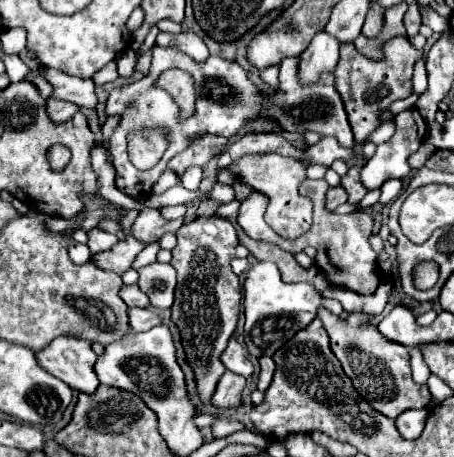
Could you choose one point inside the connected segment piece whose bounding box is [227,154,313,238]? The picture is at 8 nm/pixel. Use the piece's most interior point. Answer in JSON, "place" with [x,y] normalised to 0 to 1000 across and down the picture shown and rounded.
{"place":[610,387]}

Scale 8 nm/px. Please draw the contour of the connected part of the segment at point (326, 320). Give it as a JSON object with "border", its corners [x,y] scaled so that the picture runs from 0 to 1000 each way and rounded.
{"border":[[[707,674],[698,691],[707,696],[729,740],[733,775],[747,783],[782,853],[822,888],[822,897],[830,897],[835,906],[848,906],[861,919],[874,919],[874,910],[888,906],[892,897],[923,897],[945,888],[949,880],[945,849],[914,840],[905,827],[901,766],[839,735],[830,718],[795,718],[795,709],[808,705],[817,691],[769,687],[760,700],[751,700],[747,691],[729,687],[720,674]]]}

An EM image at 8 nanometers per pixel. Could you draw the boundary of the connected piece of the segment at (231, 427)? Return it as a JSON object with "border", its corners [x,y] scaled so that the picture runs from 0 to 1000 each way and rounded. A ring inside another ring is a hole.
{"border":[[[478,917],[467,930],[467,947],[474,961],[502,954],[537,939],[540,932],[533,926],[500,917]]]}

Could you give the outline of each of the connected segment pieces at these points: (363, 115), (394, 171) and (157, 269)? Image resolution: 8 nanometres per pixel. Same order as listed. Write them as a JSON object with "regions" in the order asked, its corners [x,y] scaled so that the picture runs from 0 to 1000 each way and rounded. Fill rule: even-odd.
{"regions":[[[[892,79],[861,83],[846,96],[841,112],[844,127],[822,131],[791,118],[778,96],[751,101],[751,131],[738,158],[738,197],[756,219],[760,245],[769,254],[769,271],[782,293],[782,311],[791,315],[800,315],[813,289],[822,289],[839,271],[835,241],[852,236],[861,223],[879,214],[896,214],[910,201],[910,184],[905,184],[910,144],[932,123],[932,114],[910,105]]],[[[901,236],[901,241],[888,241],[874,249],[870,258],[870,293],[830,319],[822,346],[800,363],[795,370],[795,398],[808,416],[822,416],[822,411],[839,411],[839,403],[857,389],[892,389],[901,376],[905,376],[905,363],[901,363],[901,341],[910,333],[919,333],[919,324],[927,319],[927,311],[936,306],[936,263],[927,258],[927,249],[914,241],[914,236]]],[[[328,578],[306,591],[306,630],[328,648],[337,674],[377,674],[390,595],[377,578]]]]}

